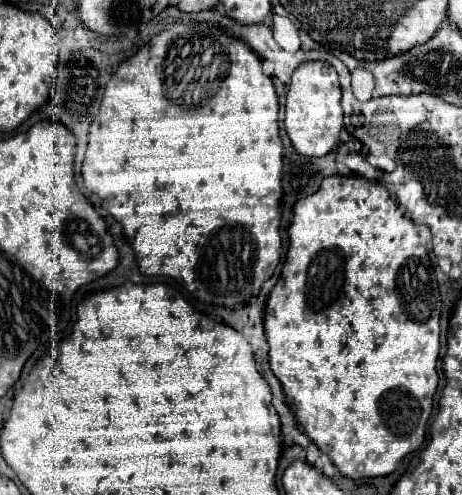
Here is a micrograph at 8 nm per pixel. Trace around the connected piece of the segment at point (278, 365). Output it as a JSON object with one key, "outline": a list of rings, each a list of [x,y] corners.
{"outline":[[[331,175],[325,177],[319,189],[303,199],[299,199],[293,207],[293,219],[287,229],[289,233],[289,249],[279,275],[277,285],[273,287],[267,305],[265,305],[265,337],[269,343],[269,363],[271,371],[283,385],[285,401],[297,423],[303,427],[305,435],[329,455],[335,467],[351,479],[361,477],[383,477],[397,469],[401,459],[419,449],[425,439],[425,425],[429,421],[433,409],[433,395],[439,385],[437,375],[437,357],[439,357],[439,315],[441,315],[441,299],[439,287],[433,275],[431,259],[429,259],[429,243],[431,231],[425,225],[413,223],[405,219],[403,211],[391,199],[387,189],[379,181],[369,181],[361,175]]]}

